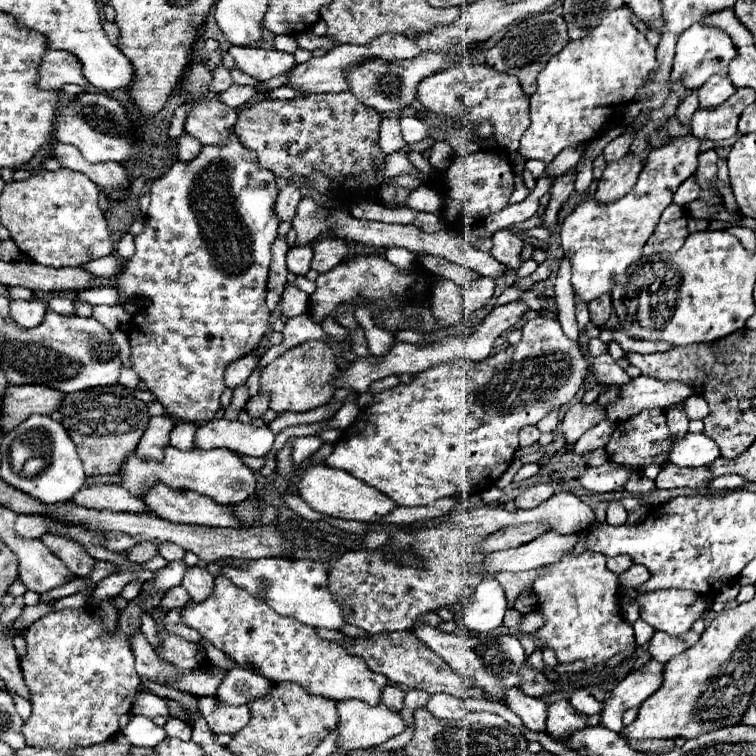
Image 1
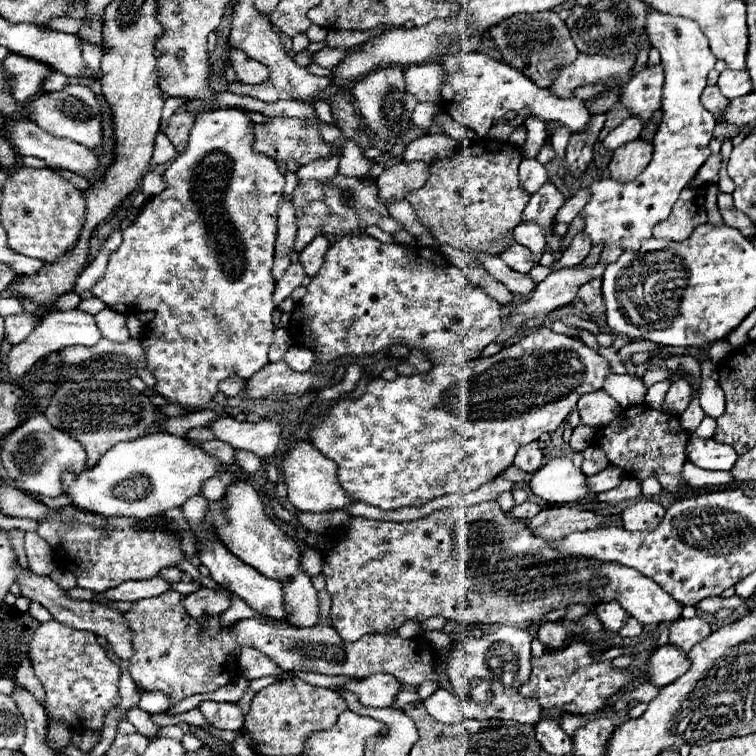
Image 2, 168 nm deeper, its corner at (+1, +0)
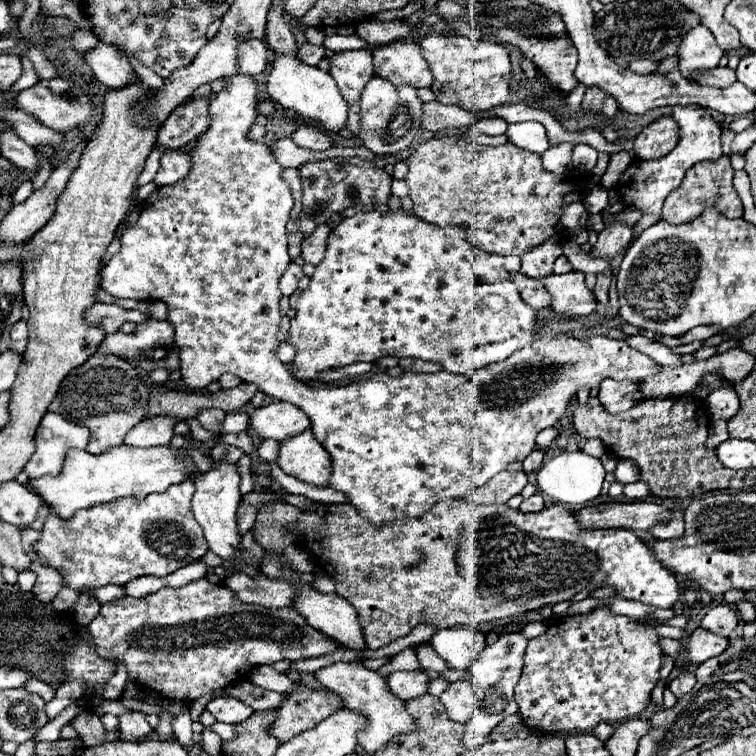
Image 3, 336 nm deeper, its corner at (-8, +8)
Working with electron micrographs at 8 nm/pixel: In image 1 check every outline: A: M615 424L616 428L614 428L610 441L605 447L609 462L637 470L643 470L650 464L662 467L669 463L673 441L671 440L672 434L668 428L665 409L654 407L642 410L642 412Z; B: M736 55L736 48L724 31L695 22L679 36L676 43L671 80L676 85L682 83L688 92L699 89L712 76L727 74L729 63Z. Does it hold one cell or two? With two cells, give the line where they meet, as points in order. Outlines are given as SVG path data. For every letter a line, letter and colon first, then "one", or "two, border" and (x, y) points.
A: one
B: one

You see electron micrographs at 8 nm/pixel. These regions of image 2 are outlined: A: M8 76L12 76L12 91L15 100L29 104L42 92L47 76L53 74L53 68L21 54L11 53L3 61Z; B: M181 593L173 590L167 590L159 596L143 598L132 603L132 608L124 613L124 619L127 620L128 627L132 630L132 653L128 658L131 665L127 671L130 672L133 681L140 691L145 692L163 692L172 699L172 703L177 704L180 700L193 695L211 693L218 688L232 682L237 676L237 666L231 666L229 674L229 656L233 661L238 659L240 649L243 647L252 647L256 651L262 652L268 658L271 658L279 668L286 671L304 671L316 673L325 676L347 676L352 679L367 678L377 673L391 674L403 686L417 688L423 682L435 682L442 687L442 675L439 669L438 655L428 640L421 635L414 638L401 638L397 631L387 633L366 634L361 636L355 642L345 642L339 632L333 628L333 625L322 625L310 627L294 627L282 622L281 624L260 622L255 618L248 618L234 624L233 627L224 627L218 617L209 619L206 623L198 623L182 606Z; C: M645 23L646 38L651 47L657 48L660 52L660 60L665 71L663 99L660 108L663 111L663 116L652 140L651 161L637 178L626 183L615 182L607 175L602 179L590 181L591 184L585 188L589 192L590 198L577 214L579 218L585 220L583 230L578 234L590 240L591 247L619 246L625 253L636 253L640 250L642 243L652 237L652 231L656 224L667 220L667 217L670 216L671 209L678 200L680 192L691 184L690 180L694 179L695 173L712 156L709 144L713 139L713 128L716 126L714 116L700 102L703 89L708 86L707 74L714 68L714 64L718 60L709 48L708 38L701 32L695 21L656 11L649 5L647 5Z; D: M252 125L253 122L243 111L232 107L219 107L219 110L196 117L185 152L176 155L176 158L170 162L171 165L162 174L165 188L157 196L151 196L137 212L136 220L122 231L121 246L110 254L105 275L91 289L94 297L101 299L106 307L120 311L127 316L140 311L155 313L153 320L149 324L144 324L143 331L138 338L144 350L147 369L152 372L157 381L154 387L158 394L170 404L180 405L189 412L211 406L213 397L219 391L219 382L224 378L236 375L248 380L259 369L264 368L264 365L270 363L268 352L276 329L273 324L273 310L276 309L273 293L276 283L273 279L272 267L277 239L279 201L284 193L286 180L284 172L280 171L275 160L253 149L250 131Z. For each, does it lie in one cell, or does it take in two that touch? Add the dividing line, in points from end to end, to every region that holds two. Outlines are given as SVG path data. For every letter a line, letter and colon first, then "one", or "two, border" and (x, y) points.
A: one
B: one
C: one
D: one

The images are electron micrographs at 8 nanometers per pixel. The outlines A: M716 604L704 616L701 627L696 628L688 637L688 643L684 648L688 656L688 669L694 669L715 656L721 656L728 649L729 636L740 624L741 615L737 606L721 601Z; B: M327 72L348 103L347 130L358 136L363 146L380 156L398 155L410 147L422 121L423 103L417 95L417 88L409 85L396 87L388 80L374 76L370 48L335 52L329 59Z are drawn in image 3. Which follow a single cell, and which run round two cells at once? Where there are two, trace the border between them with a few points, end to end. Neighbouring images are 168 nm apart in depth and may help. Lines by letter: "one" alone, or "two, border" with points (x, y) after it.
A: two, border (700, 627), (705, 627), (713, 633), (728, 637)
B: two, border (374, 76), (365, 84), (361, 92), (359, 100), (359, 130), (356, 135)

